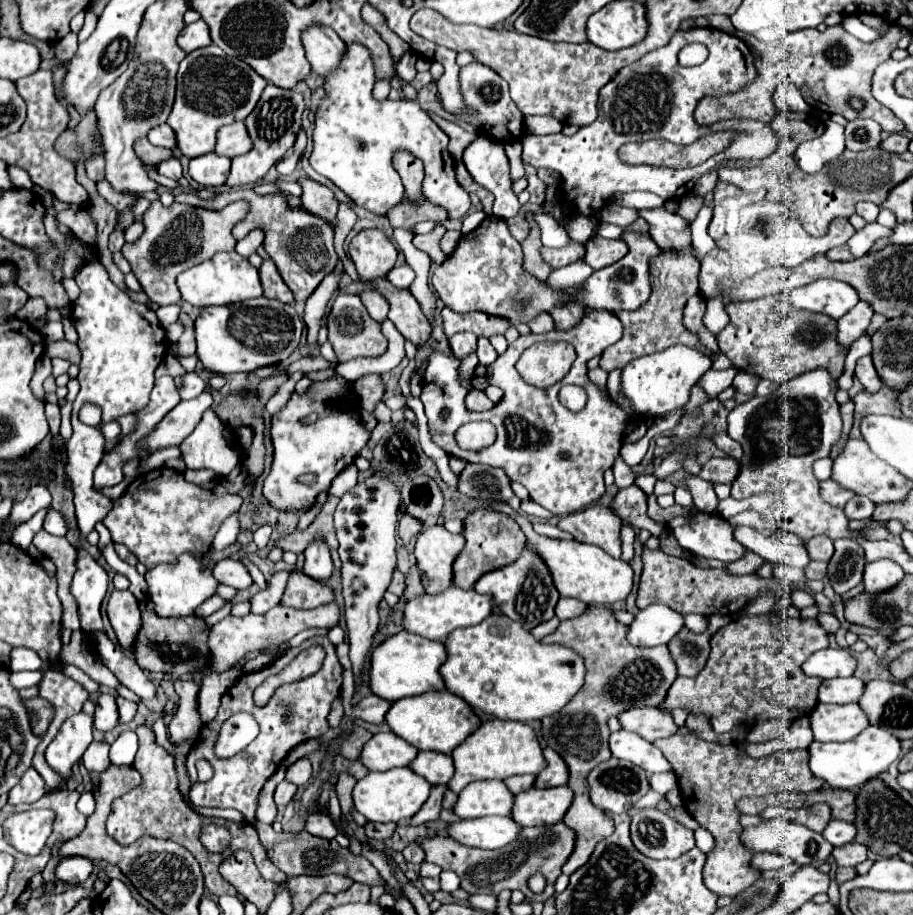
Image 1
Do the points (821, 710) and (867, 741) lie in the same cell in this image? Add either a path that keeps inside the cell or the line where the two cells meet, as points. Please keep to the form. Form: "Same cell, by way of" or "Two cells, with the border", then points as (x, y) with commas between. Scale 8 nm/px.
Two cells, with the border (814, 741), (823, 743), (849, 742), (850, 740), (856, 738), (856, 736), (859, 736), (869, 725)

